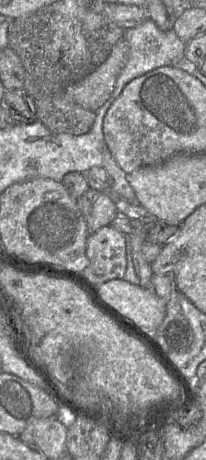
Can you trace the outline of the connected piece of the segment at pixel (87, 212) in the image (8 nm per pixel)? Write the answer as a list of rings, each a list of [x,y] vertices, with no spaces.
[[[91,188],[77,199],[77,204],[90,234],[110,225],[119,215],[117,201],[105,193]]]

